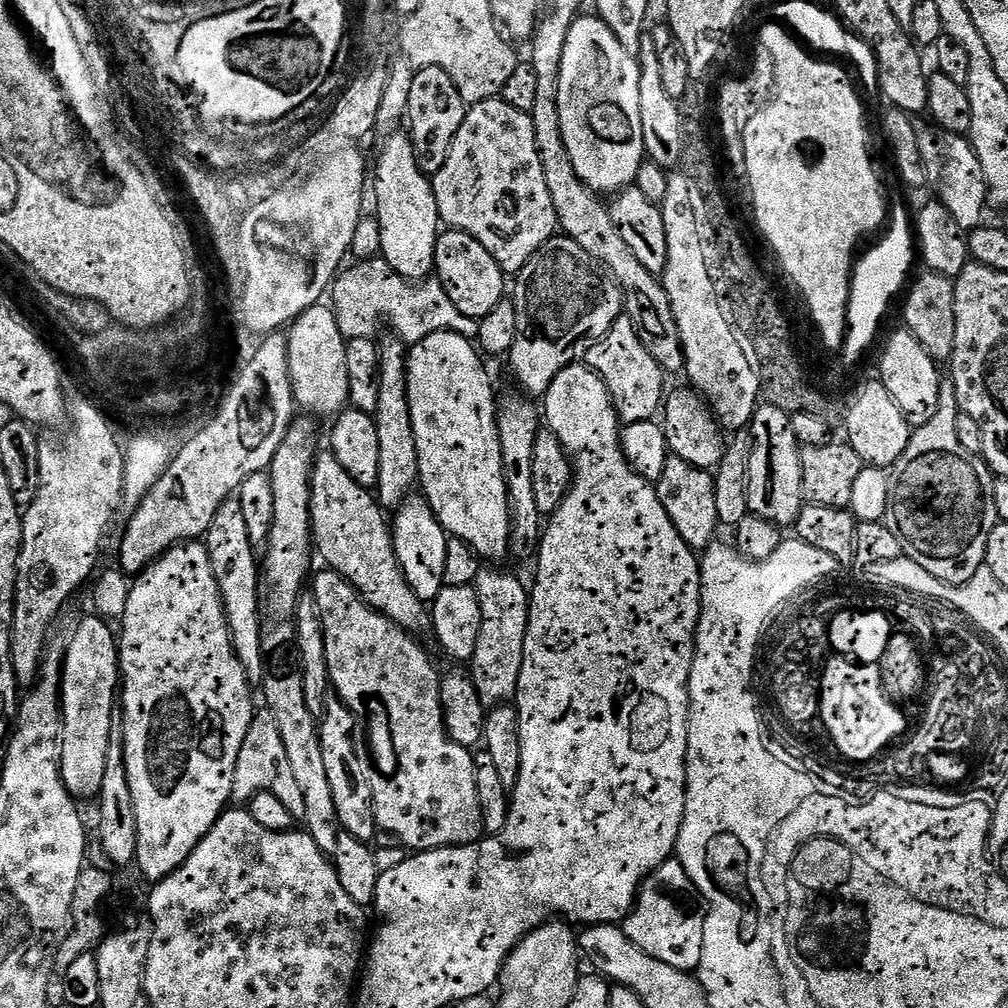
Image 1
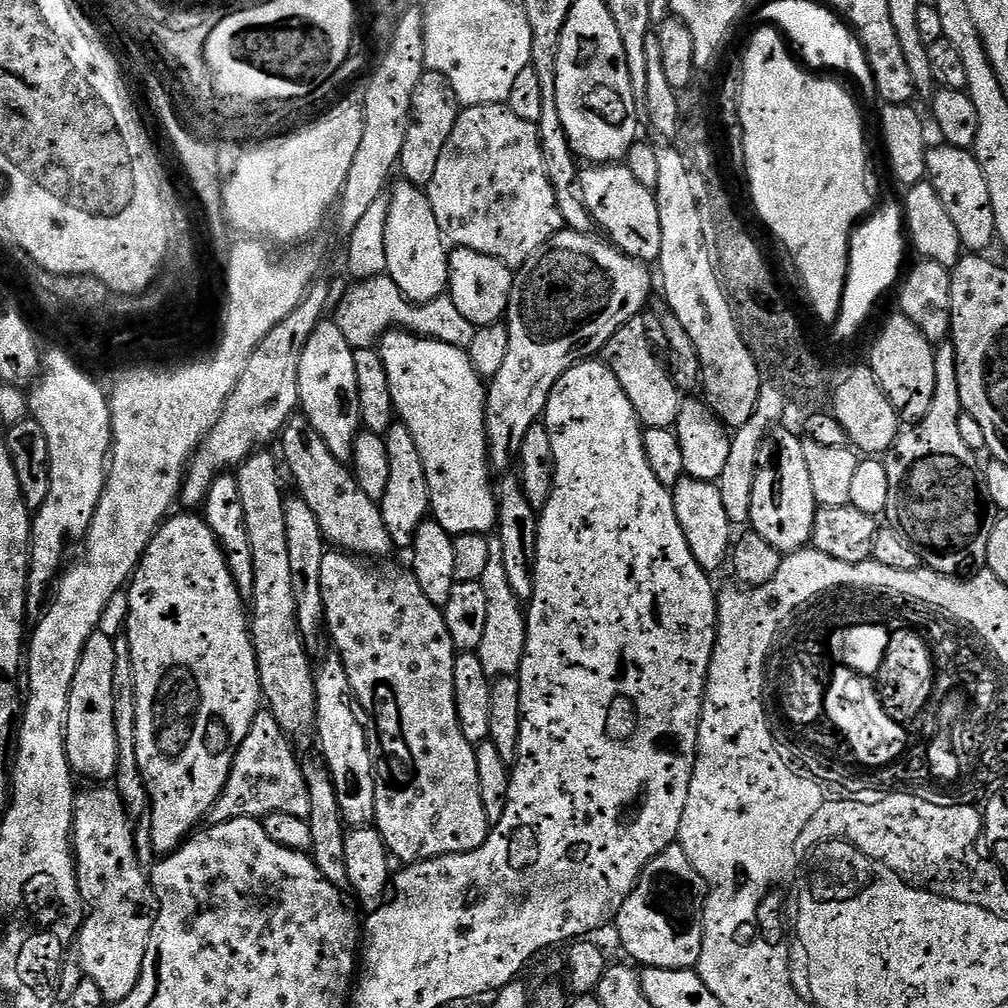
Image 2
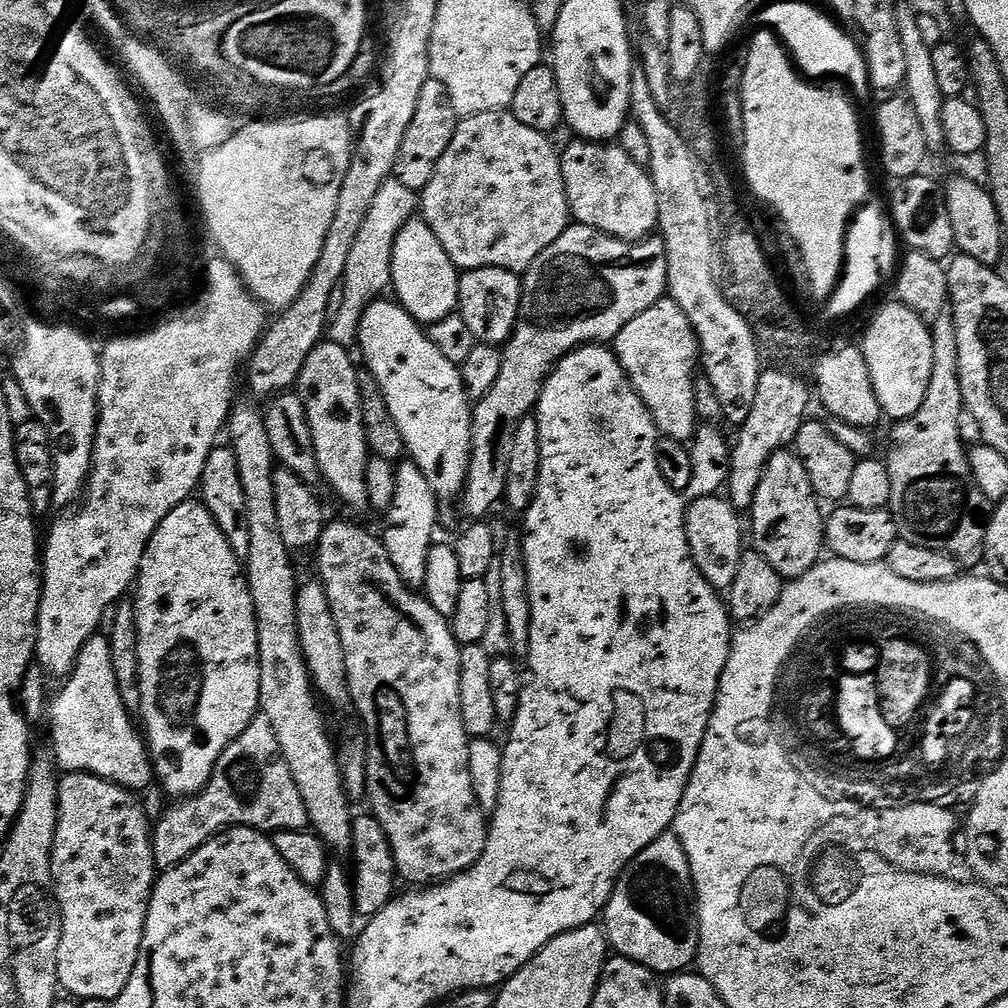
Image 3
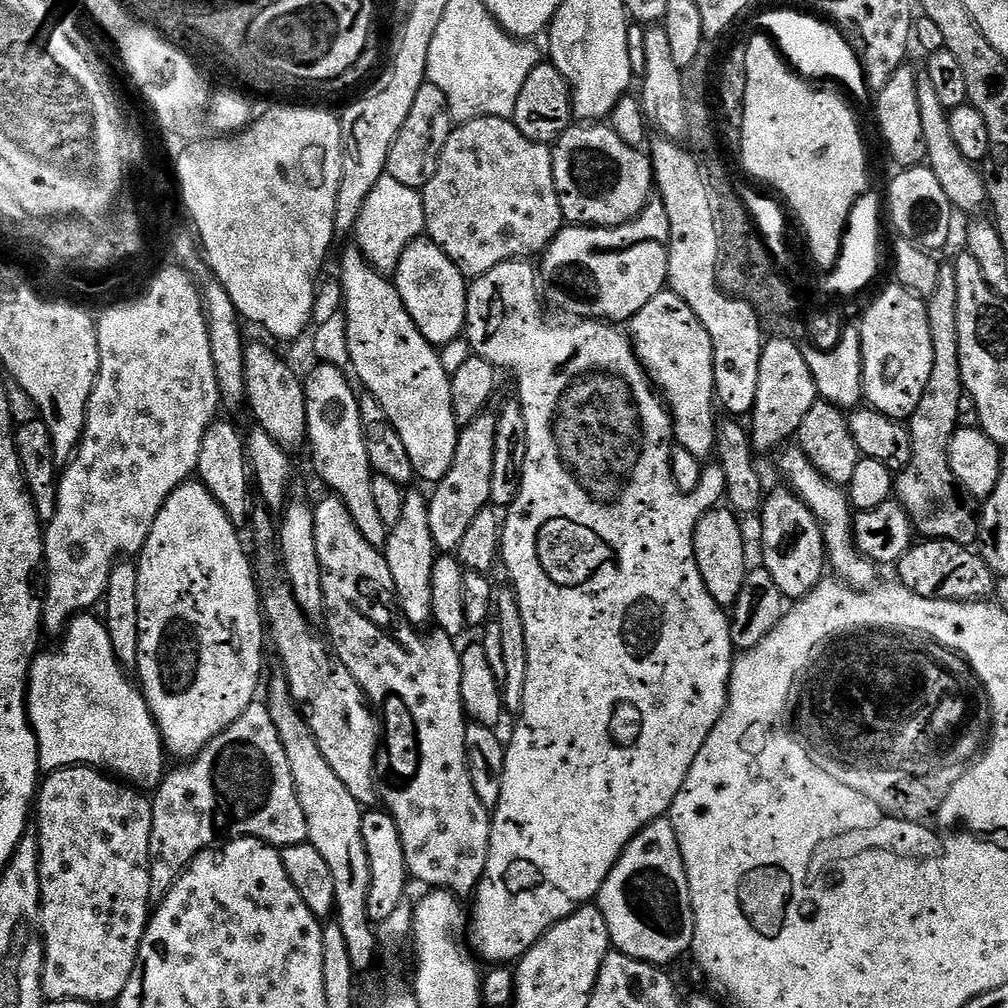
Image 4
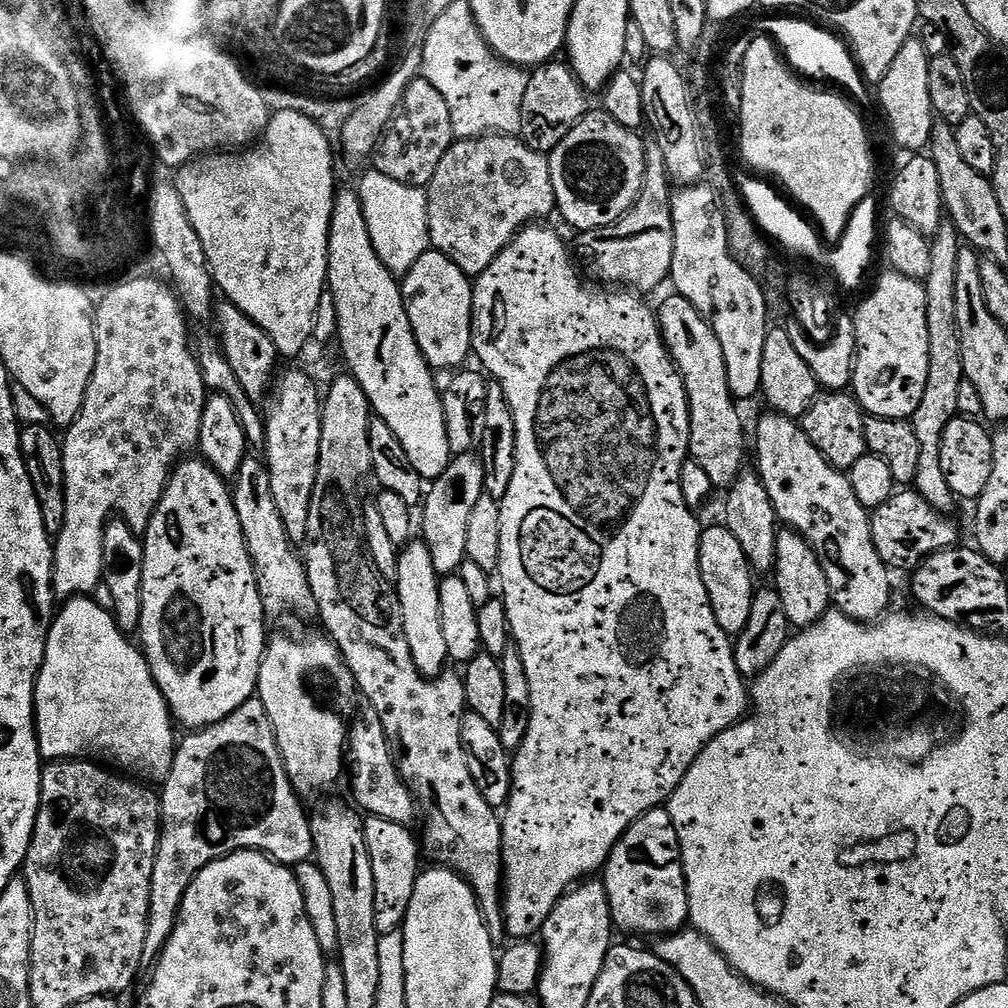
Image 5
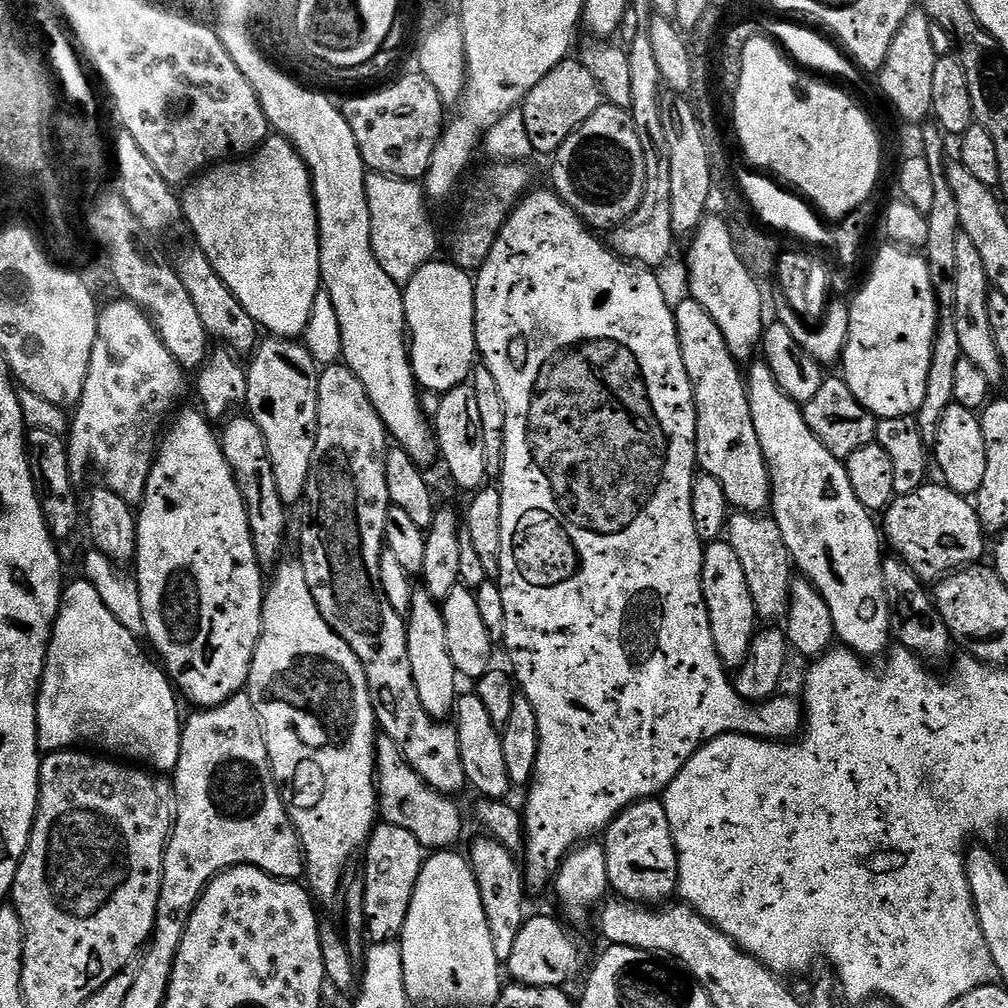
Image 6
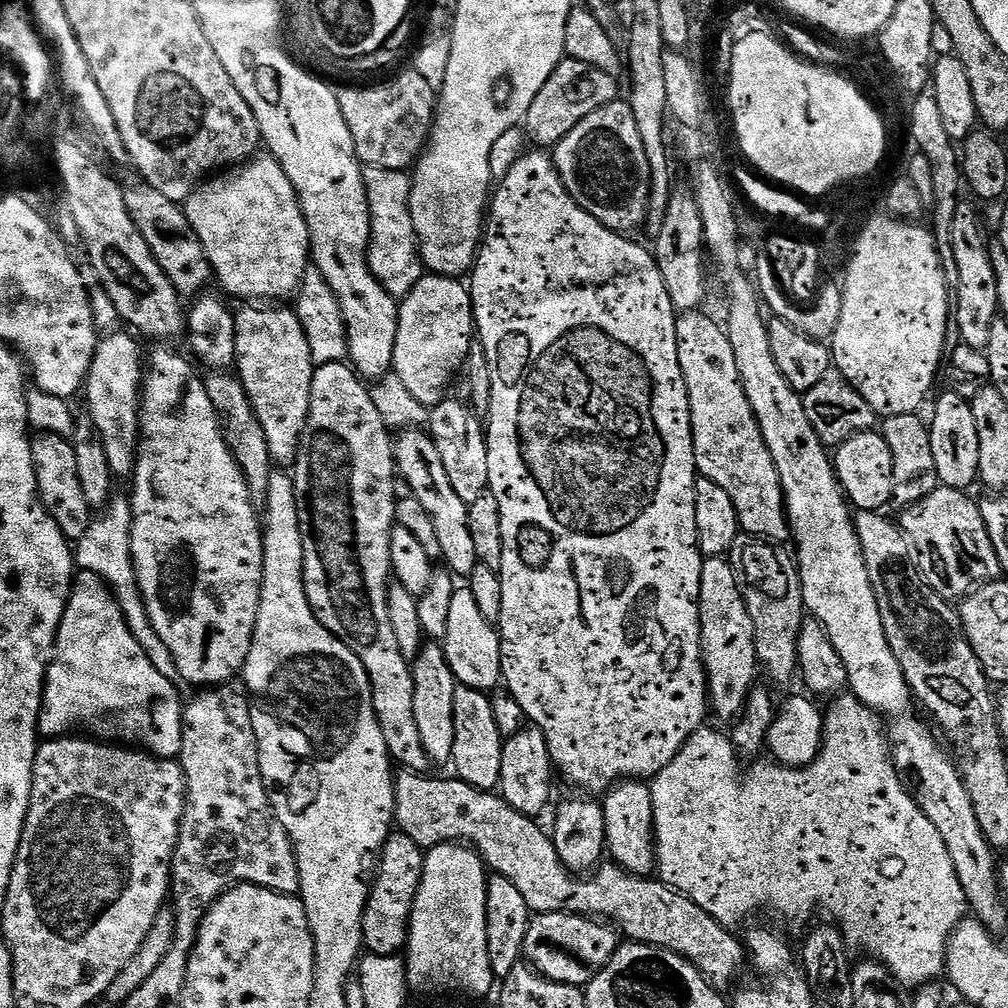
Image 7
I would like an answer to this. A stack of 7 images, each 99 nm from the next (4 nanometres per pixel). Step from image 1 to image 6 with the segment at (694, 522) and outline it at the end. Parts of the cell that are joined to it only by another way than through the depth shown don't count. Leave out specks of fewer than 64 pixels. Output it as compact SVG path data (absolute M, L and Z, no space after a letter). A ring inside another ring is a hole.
M723 539L711 541L704 548L704 561L700 571L702 594L706 610L710 614L710 630L714 634L714 646L725 668L738 670L746 662L752 645L752 637L758 631L758 617L754 598L750 598L750 586L746 586L746 574L738 554Z

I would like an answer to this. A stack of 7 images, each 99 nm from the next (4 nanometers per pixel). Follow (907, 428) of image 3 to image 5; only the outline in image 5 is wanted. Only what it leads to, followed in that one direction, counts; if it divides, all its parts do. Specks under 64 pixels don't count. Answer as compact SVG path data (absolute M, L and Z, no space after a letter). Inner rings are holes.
M946 222L930 240L930 274L922 281L926 290L926 334L930 334L930 370L926 374L926 391L918 410L910 417L914 434L918 434L918 474L914 485L934 510L951 513L958 498L942 474L942 434L958 415L958 386L964 381L962 342L958 330L958 301L954 299L954 285L958 283L958 254L962 247L960 232Z

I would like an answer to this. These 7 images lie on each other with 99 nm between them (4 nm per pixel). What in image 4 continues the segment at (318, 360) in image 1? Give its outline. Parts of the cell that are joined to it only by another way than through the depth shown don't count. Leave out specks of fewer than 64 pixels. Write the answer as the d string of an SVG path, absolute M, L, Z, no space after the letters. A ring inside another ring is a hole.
M317 363L315 367L304 380L308 444L310 452L312 448L312 464L316 467L321 482L328 487L327 491L337 496L346 506L346 510L350 510L350 518L354 518L358 534L362 534L362 538L366 538L370 546L383 549L390 529L386 522L382 522L378 506L374 502L374 473L370 466L370 454L366 454L357 389L352 389L353 381L345 369L322 363Z

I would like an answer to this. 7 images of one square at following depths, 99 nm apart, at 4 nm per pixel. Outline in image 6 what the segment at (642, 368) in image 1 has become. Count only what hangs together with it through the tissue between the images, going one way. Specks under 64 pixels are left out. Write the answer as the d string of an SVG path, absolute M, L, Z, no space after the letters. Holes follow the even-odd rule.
M685 298L675 305L678 342L682 362L692 383L696 403L696 462L700 472L718 478L718 486L726 494L729 505L742 512L763 513L772 502L772 479L768 463L750 418L748 386L741 365L730 354L718 322L698 306L698 302Z

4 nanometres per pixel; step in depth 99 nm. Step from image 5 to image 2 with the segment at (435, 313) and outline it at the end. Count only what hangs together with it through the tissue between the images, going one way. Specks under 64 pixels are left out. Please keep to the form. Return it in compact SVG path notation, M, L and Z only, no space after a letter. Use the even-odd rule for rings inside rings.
M400 178L391 185L386 218L387 275L402 290L407 300L425 304L445 295L448 290L448 254L438 218L430 207L428 193L423 188Z

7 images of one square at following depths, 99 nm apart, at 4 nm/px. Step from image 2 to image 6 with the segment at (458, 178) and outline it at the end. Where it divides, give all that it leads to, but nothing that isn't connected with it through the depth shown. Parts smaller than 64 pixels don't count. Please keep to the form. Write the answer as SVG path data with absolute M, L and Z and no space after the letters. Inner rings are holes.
M492 162L480 172L480 177L463 189L459 197L460 209L456 212L456 225L452 228L451 263L472 274L486 262L506 218L533 187L532 172L524 162Z

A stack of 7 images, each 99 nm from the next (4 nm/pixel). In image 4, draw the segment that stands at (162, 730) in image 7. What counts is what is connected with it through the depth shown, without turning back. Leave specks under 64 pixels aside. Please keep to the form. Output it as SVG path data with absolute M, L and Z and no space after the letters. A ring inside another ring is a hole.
M81 614L72 619L62 633L61 644L53 652L41 651L28 671L28 721L36 731L40 767L45 773L60 768L94 768L137 789L155 790L166 775L164 740L143 691L128 681L129 673L118 662L103 619L92 615L96 614Z

